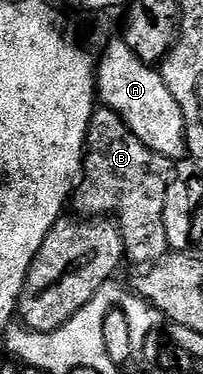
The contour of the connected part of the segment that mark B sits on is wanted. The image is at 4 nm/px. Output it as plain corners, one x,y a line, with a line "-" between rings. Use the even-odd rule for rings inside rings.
96,109
87,133
83,176
77,183
73,206
80,210
80,215
95,220
119,214
117,225
123,236
126,261
143,267
160,262
172,249
165,226
165,198
173,180
171,170
171,161
145,148
117,112

